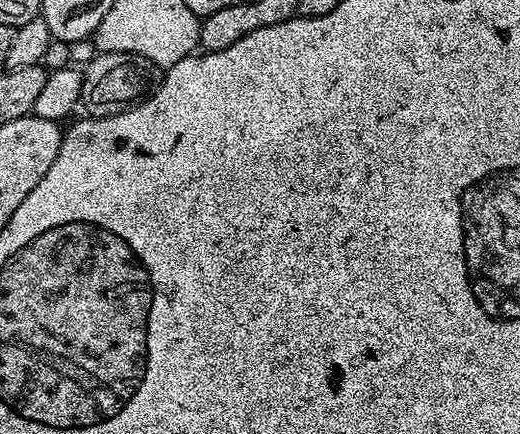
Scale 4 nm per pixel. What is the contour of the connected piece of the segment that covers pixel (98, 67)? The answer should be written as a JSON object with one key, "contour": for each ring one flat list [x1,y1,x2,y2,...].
{"contour":[[110,52,109,54,97,53,95,57,89,60,88,67,83,67,84,79,82,80,82,96,80,97,83,109,88,109,85,111,93,118,110,120,116,114,121,114,123,110,129,110,130,107,149,98,160,87,162,68,146,56,127,54,126,52]]}

